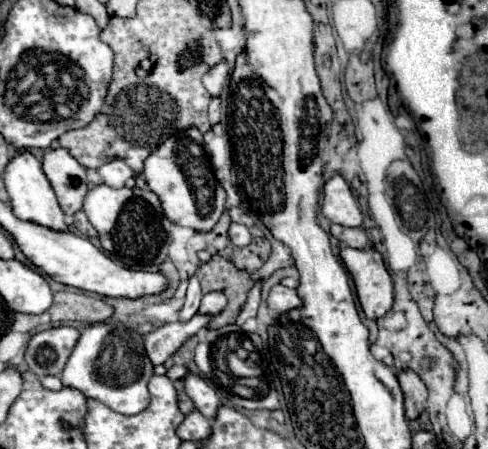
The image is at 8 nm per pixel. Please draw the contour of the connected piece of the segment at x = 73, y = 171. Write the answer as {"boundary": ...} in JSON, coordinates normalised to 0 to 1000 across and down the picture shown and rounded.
{"boundary":[[[129,330],[92,339],[88,383],[100,396],[121,454],[137,481],[166,468],[170,441],[178,432],[174,374]]]}

